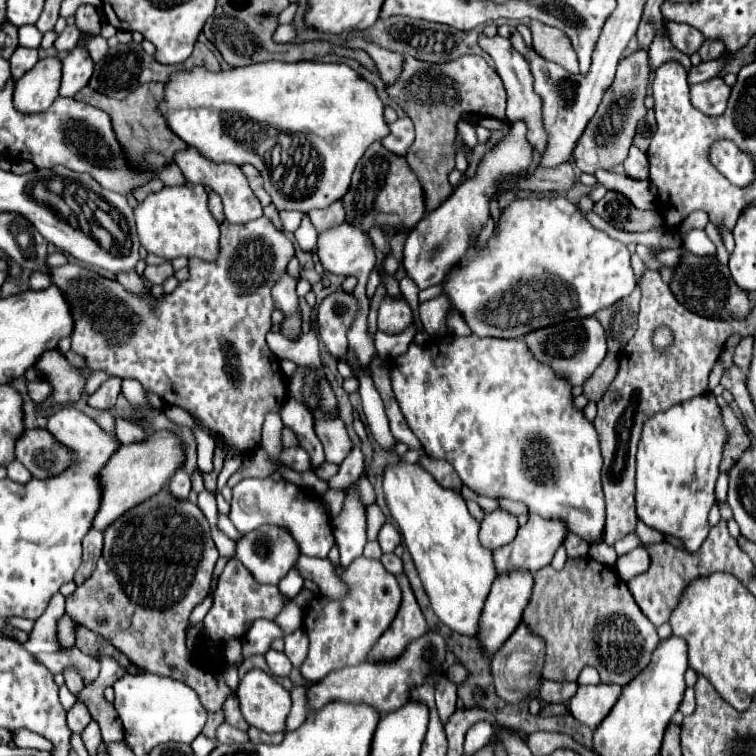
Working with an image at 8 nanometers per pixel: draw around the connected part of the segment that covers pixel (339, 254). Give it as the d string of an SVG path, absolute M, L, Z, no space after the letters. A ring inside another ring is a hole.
M343 221L341 225L329 227L319 233L317 257L321 259L325 271L331 271L337 275L355 275L357 277L355 295L359 295L359 305L369 307L369 299L365 299L365 285L367 285L371 269L375 267L375 251L373 251L373 243L371 243L369 235L365 235L361 229L349 225L347 221Z

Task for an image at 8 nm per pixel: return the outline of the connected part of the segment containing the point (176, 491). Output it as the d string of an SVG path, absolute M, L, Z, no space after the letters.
M177 471L177 473L173 475L173 479L169 481L167 489L169 489L175 497L187 499L187 495L189 495L189 491L191 491L191 479L189 479L189 475L183 473L183 471Z

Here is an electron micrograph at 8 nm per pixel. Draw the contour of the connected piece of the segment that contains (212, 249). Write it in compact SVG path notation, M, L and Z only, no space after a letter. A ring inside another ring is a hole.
M179 185L163 187L157 193L149 193L145 201L135 209L137 233L141 245L159 257L173 261L175 257L199 257L203 261L215 261L219 249L217 221L207 209L207 193L203 185Z

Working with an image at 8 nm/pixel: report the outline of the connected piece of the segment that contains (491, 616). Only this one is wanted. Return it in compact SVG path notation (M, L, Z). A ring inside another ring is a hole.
M517 571L517 573L501 573L501 577L497 577L493 581L491 593L485 601L485 609L483 609L483 617L479 623L479 639L483 643L483 649L493 655L509 637L511 633L517 629L517 625L521 623L523 611L531 599L531 591L533 591L533 573L529 571Z

